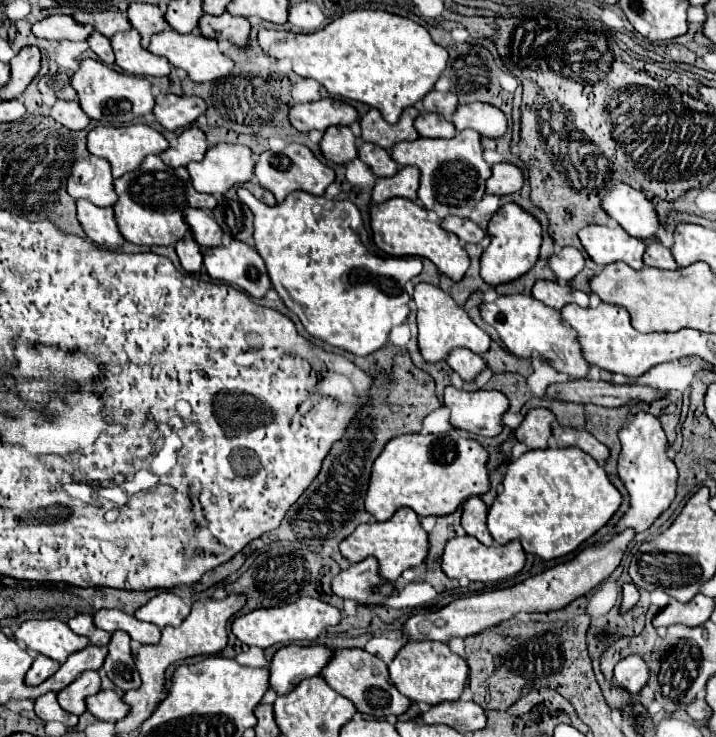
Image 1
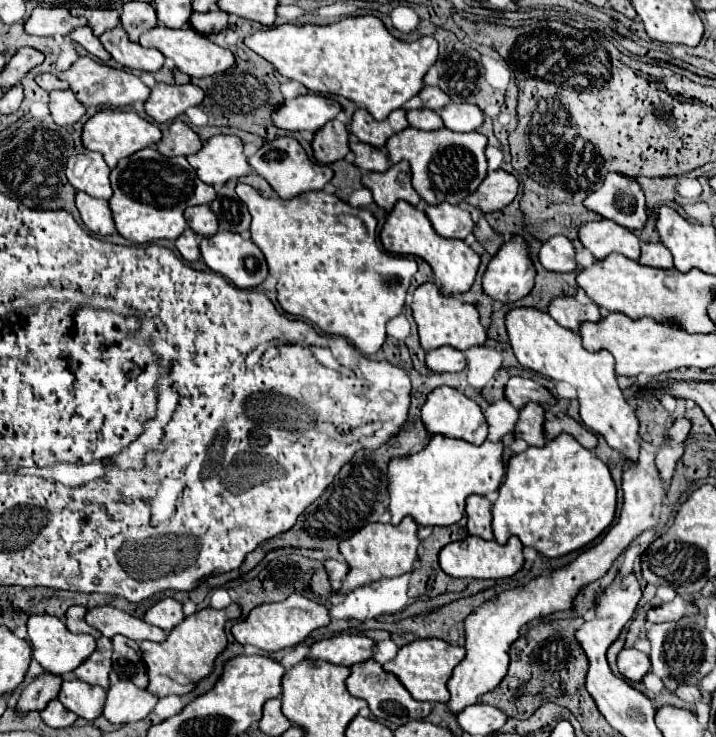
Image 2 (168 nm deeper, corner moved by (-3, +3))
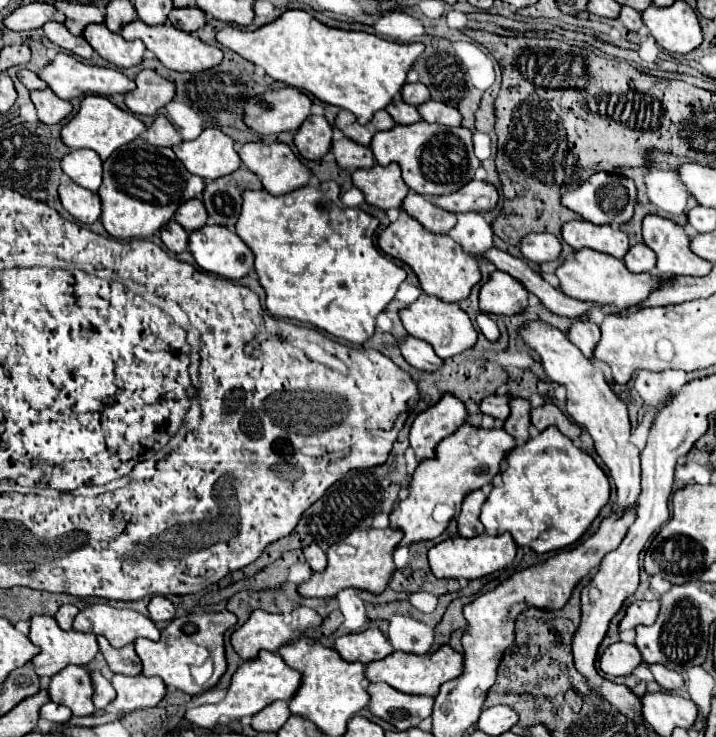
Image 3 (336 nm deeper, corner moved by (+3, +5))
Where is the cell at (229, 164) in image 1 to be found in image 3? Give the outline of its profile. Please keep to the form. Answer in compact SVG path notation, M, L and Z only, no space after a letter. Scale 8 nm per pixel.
M206 128L196 140L174 148L178 160L196 176L216 180L240 168L242 160L234 150L234 140L218 128Z

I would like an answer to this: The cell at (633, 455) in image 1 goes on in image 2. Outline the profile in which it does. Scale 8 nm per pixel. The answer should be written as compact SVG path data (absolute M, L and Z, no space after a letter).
M644 448L640 450L638 464L624 464L624 502L620 510L618 524L612 524L608 528L608 534L604 534L602 540L592 544L588 550L584 550L576 560L572 560L566 566L556 568L548 578L538 576L530 580L522 588L512 588L506 592L500 592L496 598L486 600L482 606L476 608L470 616L466 616L464 628L466 628L466 656L456 666L450 682L448 682L448 710L456 716L462 712L462 708L470 704L478 704L478 698L490 690L494 690L502 678L508 672L510 664L510 646L516 642L518 632L524 624L528 624L534 618L542 618L560 610L570 610L576 594L588 586L590 582L602 578L608 568L614 564L614 560L628 548L628 544L642 534L644 530L656 528L660 522L662 502L666 498L666 492L662 492L662 480L658 480L658 468L654 468L654 454L648 454Z

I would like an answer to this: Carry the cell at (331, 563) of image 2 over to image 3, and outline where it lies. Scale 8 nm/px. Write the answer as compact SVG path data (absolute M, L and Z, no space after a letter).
M316 544L306 546L304 548L304 556L306 556L306 560L308 560L308 564L312 566L314 572L324 570L324 566L326 566L326 554L324 554L324 550L320 546L316 546Z

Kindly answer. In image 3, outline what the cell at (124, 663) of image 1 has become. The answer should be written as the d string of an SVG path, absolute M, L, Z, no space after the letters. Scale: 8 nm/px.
M98 636L98 644L112 672L126 676L138 676L142 672L142 662L134 652L134 644L128 644L124 648L112 648L104 636Z

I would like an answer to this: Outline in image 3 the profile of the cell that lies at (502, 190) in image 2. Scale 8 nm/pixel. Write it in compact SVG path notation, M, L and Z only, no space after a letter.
M472 180L466 186L462 186L458 192L434 198L434 204L456 214L458 212L488 212L496 206L496 202L498 202L496 186L484 180Z

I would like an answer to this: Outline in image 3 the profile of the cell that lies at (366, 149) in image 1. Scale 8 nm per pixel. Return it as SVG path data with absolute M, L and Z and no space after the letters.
M340 138L332 144L332 152L336 154L336 162L340 168L356 170L356 168L372 168L376 164L374 154L368 146L360 146L350 138Z

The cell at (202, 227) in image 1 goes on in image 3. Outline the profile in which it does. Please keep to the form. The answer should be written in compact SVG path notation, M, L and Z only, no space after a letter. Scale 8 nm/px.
M188 200L184 202L184 206L180 206L176 210L176 222L186 230L186 232L194 232L194 230L200 230L204 224L206 224L206 210L204 210L204 204L200 200Z

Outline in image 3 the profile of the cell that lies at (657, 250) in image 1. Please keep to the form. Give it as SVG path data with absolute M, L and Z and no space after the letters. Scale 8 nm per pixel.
M642 242L628 250L628 254L624 256L624 264L630 272L650 272L656 268L656 254L652 254L652 250L648 250L648 246L644 246Z

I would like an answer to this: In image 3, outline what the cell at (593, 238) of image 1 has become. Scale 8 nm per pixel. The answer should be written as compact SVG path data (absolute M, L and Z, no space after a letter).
M586 220L566 222L562 226L562 238L574 248L592 248L614 258L624 258L628 252L628 236L618 226L596 226Z

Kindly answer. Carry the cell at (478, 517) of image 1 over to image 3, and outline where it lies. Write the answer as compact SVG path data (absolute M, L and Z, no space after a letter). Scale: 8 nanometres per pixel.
M482 490L470 492L464 498L462 512L458 516L458 532L460 532L460 536L472 538L472 536L478 536L478 534L484 532L484 526L480 522L480 510L482 510L484 500L486 500L486 496L484 496Z

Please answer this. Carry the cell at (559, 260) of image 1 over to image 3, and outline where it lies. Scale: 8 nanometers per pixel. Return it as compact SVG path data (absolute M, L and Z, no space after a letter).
M528 234L520 244L520 252L526 260L542 264L558 260L562 254L562 244L552 234Z

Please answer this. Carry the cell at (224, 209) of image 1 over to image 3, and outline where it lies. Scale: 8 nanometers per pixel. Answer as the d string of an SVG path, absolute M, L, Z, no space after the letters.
M240 166L236 172L208 182L204 188L204 206L208 210L210 222L232 230L242 210L240 192L260 188L260 178L246 166Z

